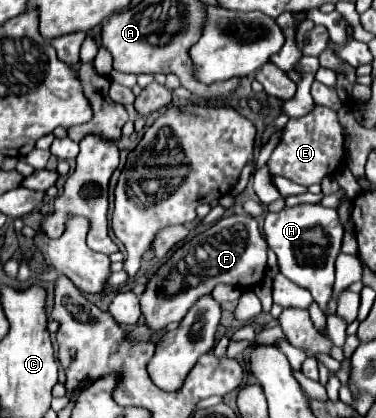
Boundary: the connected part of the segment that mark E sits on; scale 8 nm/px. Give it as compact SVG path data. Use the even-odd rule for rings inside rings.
M315 106L307 116L289 120L281 130L279 144L267 160L269 172L289 178L291 182L311 186L321 184L325 176L333 176L345 162L345 126L339 122L337 112L331 108Z

